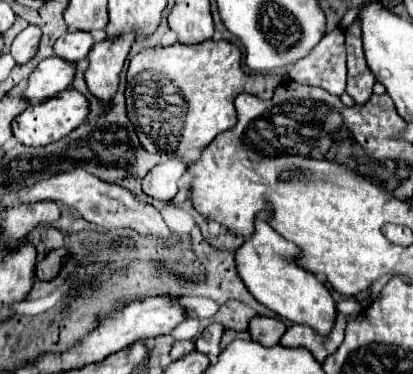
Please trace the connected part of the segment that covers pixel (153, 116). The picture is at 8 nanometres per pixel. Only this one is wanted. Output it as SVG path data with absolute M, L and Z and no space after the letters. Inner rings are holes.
M206 40L196 46L172 44L160 50L142 50L130 60L126 82L126 110L142 148L180 158L184 148L206 148L220 132L236 126L234 98L240 92L270 100L272 88L282 78L246 80L240 68L240 50L224 40Z

